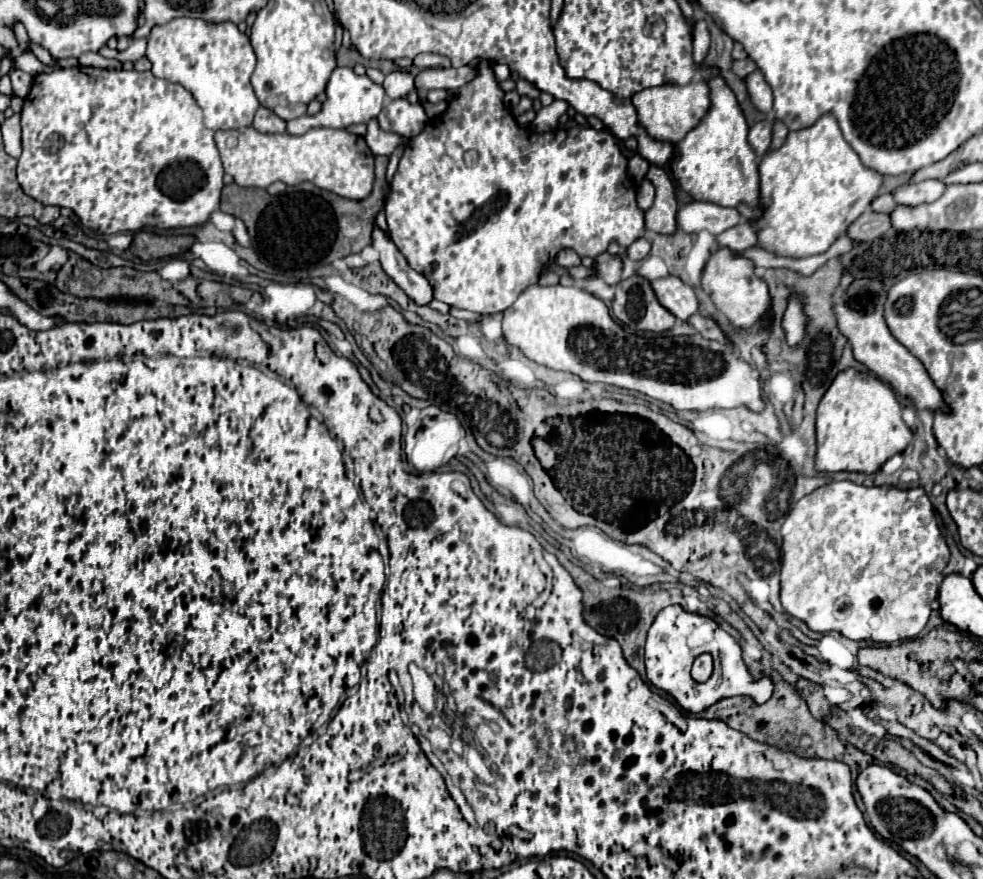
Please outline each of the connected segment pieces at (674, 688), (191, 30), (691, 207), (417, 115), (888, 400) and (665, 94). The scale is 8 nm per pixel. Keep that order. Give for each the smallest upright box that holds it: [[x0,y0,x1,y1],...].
[[644,606,772,714],[146,18,260,130],[676,202,742,234],[378,98,428,138],[816,368,912,474],[632,82,710,142]]

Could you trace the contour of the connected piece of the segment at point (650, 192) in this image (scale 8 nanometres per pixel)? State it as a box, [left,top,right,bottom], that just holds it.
[638,182,654,210]

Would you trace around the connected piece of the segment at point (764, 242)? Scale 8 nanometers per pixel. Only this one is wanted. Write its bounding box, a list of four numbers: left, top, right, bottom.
[750,114,882,258]

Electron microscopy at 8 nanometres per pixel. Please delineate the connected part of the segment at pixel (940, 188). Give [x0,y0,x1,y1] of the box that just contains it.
[892,180,946,206]

